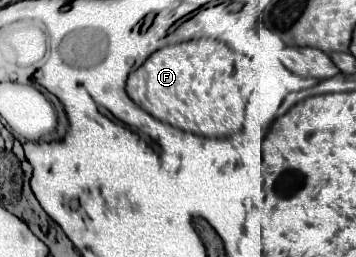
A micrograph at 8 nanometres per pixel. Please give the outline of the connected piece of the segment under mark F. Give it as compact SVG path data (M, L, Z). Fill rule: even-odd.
M198 39L152 53L142 67L130 73L126 93L162 123L204 137L228 137L242 129L246 101L252 93L250 79L252 67L246 55L214 39Z

